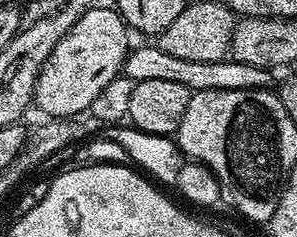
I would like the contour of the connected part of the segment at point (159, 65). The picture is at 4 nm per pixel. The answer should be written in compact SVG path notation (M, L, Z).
M158 44L140 46L137 50L136 47L129 49L122 74L123 77L135 83L146 80L170 80L171 83L184 84L192 92L197 90L258 90L273 85L273 75L256 66L233 62L228 58L217 62L214 60L182 60L179 56L169 56L167 52L162 52Z

